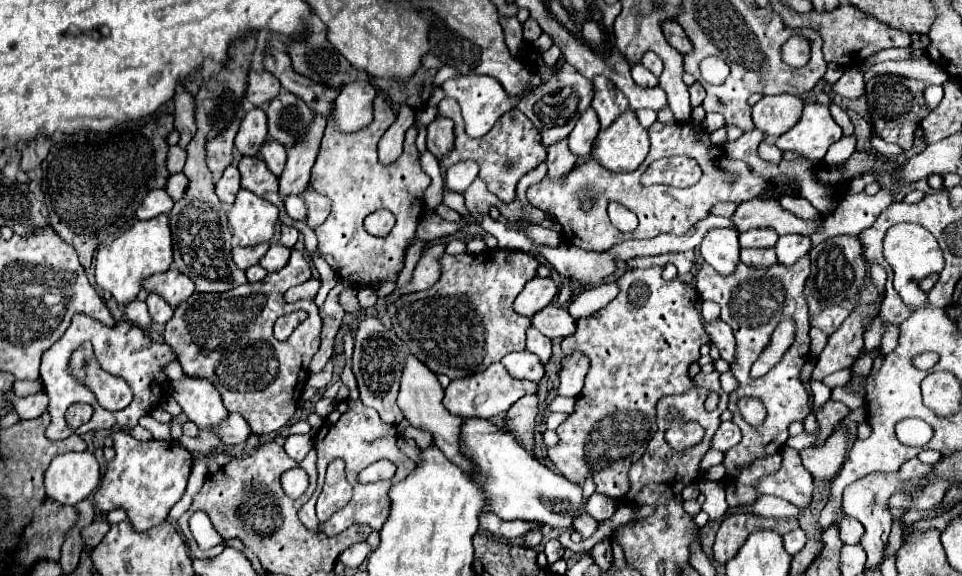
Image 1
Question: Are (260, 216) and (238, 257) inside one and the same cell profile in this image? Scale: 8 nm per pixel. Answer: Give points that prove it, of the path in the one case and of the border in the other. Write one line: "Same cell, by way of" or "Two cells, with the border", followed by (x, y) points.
Two cells, with the border (235, 244), (241, 247), (250, 247), (267, 242), (274, 235), (274, 226), (276, 225), (276, 222), (278, 220)

